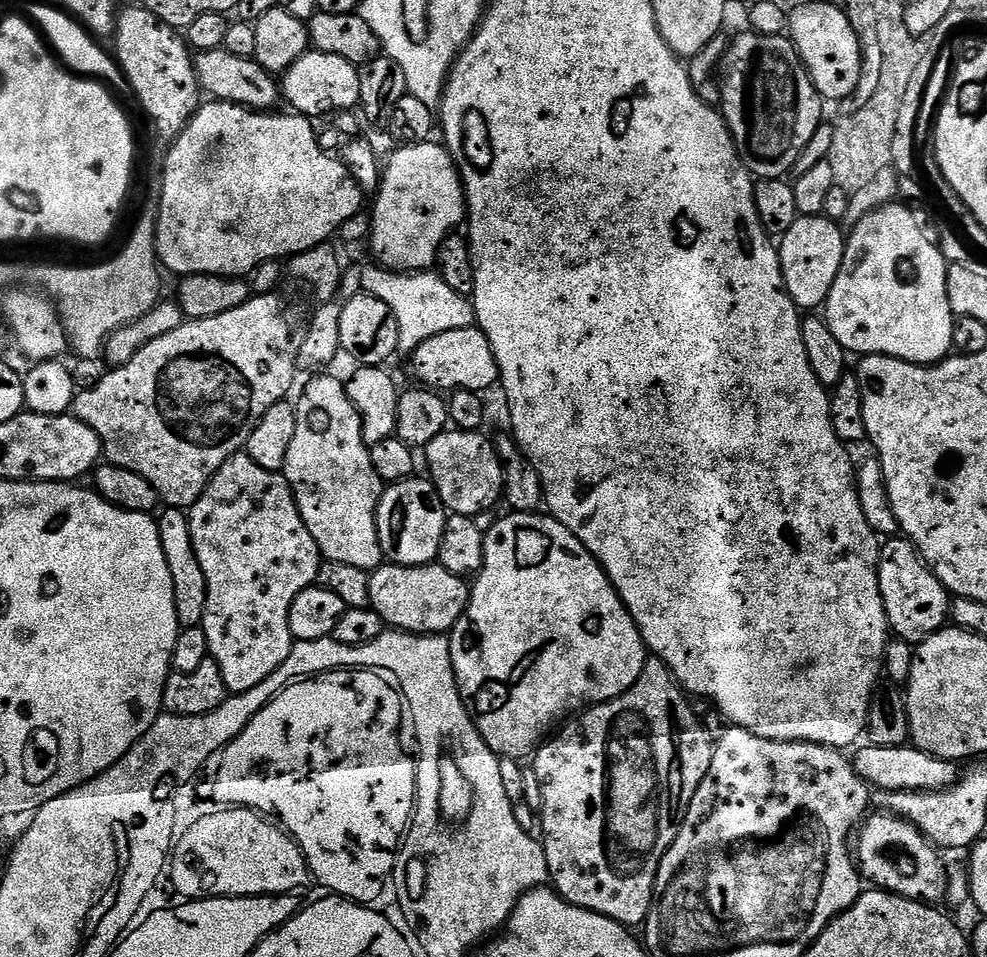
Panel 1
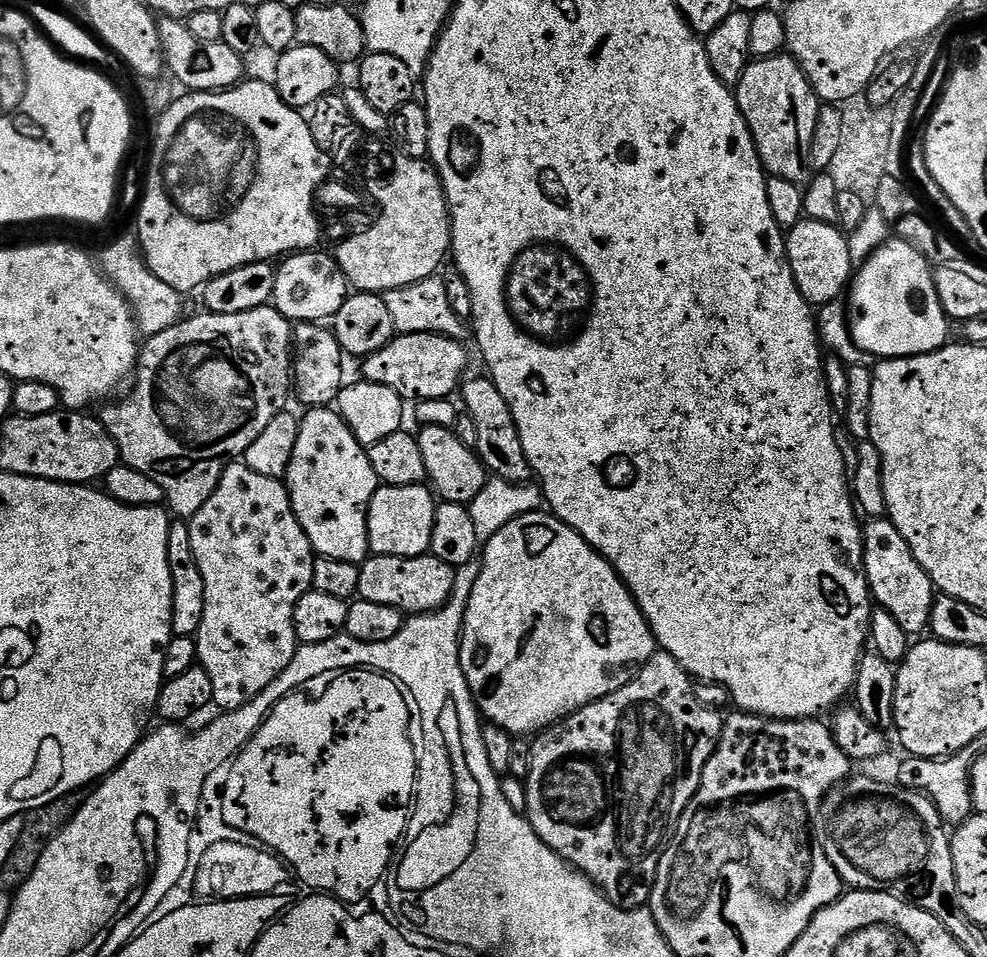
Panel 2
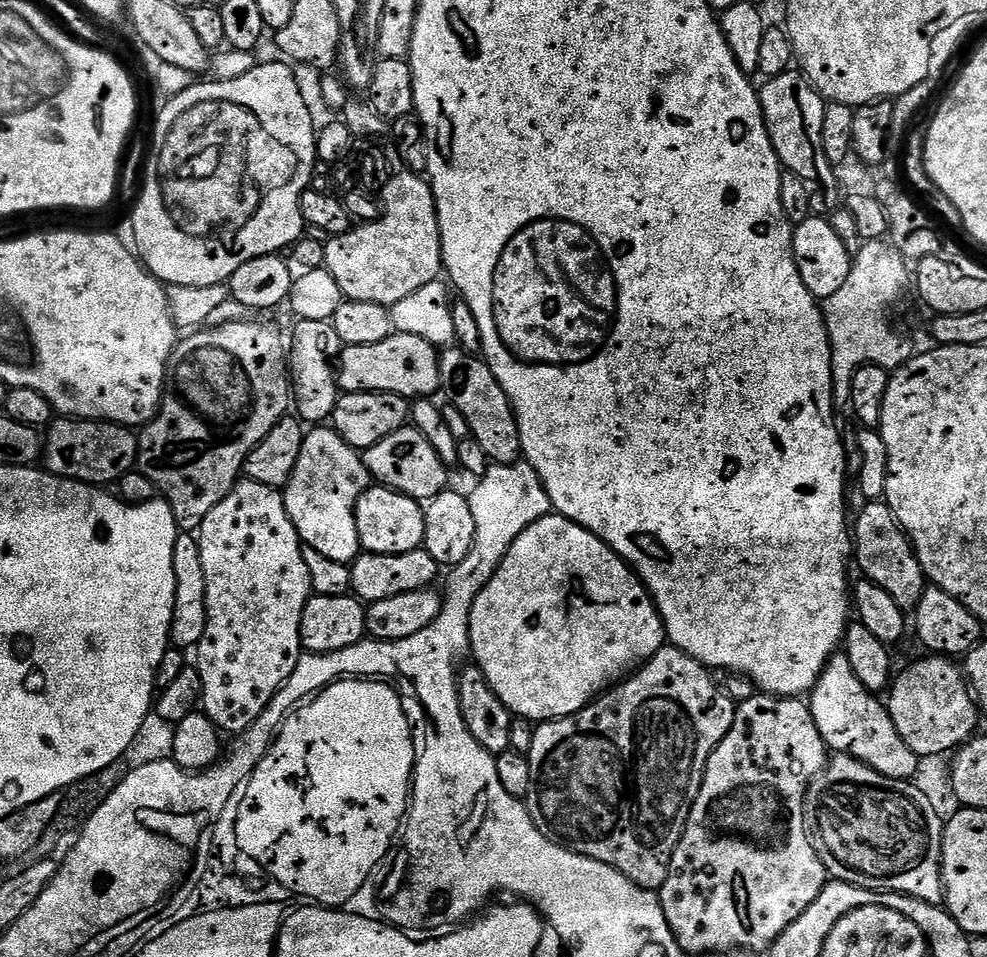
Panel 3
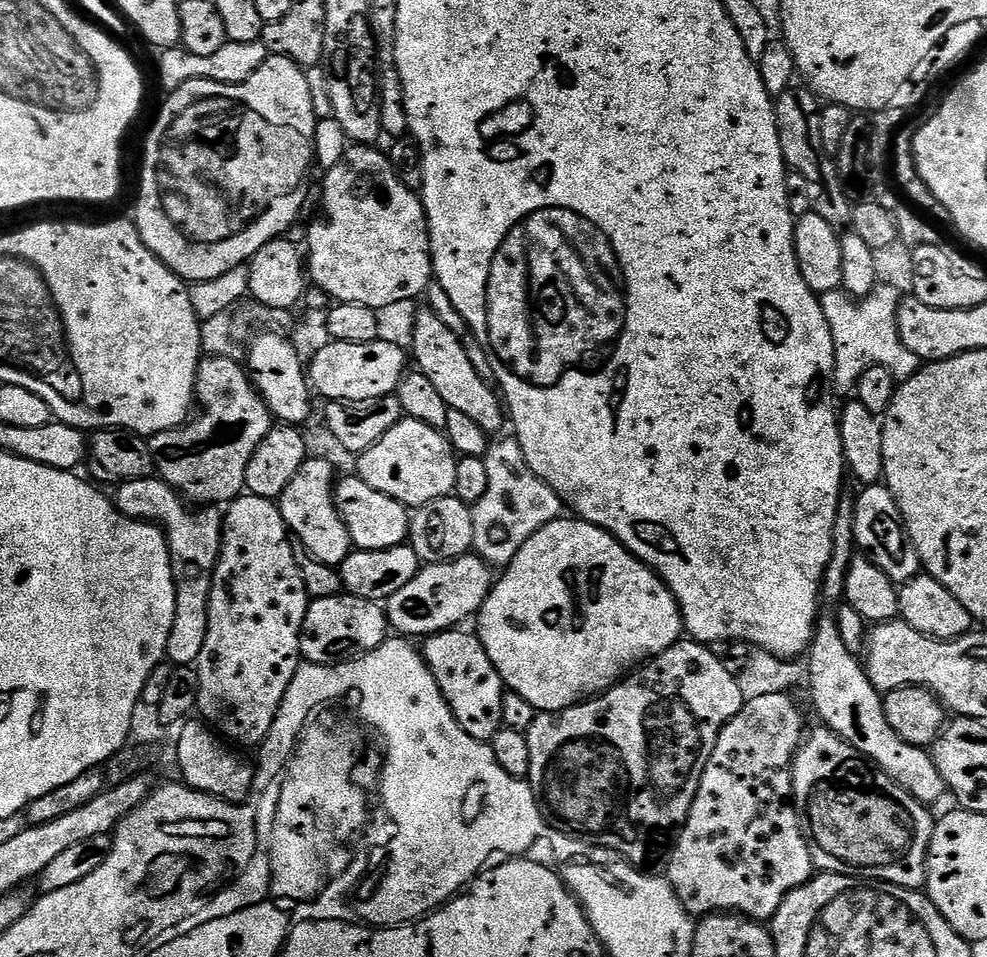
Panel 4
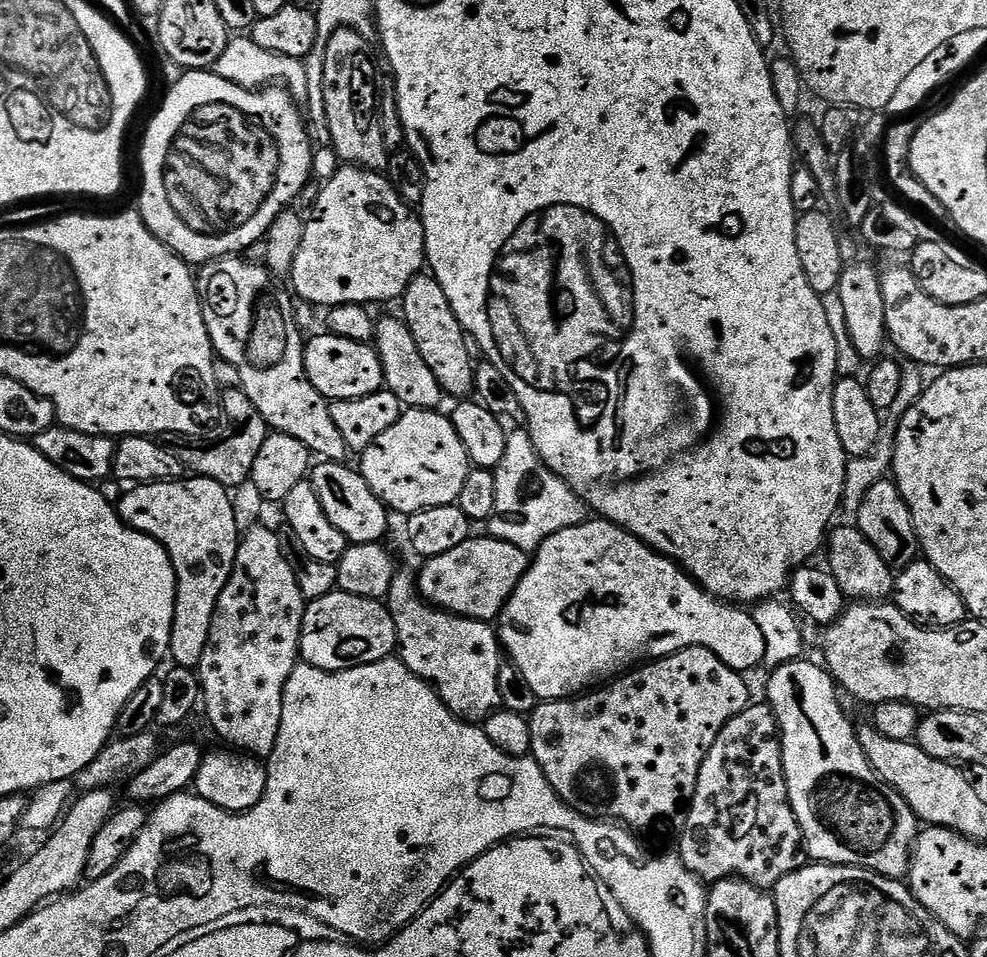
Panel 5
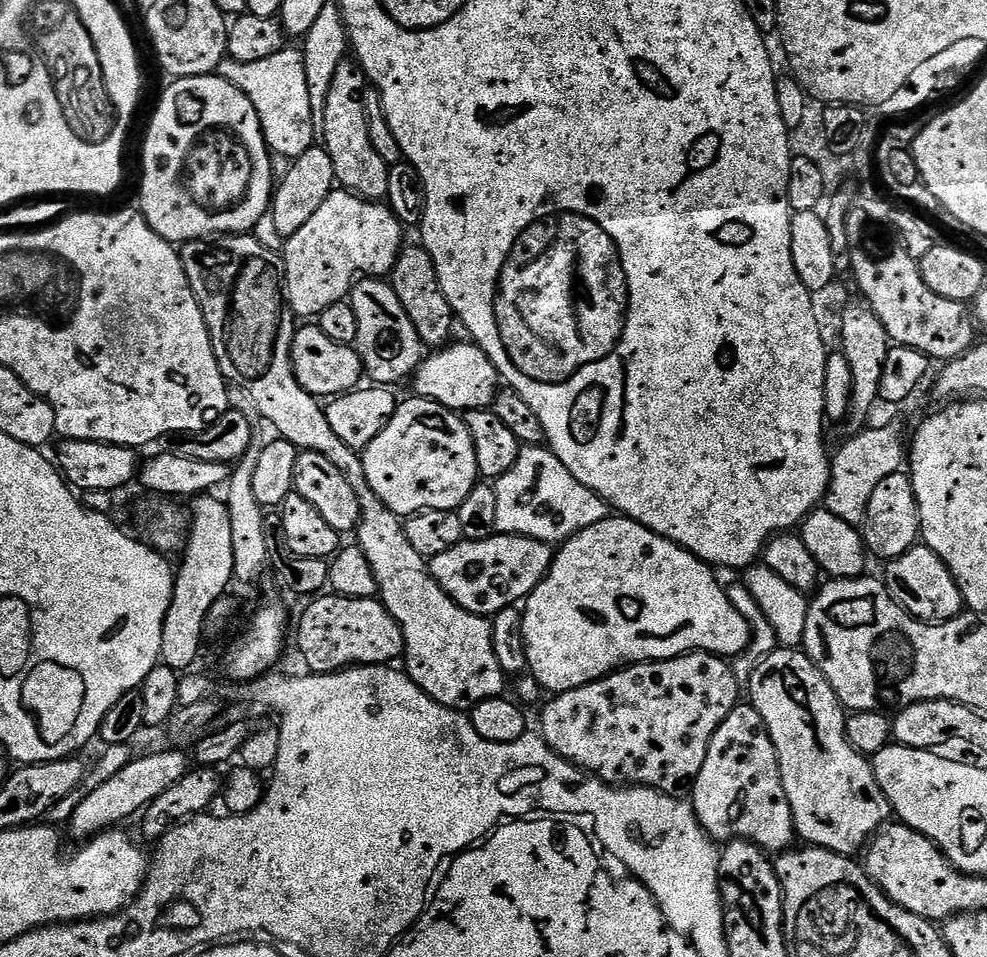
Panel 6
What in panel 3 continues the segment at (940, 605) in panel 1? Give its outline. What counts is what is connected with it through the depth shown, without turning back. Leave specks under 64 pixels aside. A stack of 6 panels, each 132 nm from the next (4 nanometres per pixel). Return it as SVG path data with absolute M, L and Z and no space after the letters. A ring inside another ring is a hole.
M868 502L863 505L860 517L854 520L854 560L860 563L860 568L865 577L873 580L905 614L915 613L918 602L922 598L926 587L924 568L920 565L920 559L916 557L916 549L912 547L896 516L884 502Z

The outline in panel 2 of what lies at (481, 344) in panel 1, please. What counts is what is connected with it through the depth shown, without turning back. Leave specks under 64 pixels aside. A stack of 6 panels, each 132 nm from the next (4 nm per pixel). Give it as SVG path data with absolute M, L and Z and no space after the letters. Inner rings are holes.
M433 332L406 334L405 336L397 334L393 336L385 348L363 357L364 373L362 373L362 376L363 379L375 384L390 386L390 390L394 390L405 402L419 402L430 398L447 400L453 395L451 392L455 388L457 391L461 387L466 376L464 371L468 368L468 352L463 348L464 346L459 340L451 340L449 336L439 336Z

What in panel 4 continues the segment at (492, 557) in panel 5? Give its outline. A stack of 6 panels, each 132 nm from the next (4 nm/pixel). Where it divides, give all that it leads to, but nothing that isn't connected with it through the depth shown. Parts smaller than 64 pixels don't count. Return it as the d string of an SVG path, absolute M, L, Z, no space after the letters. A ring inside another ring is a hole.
M469 554L446 562L424 564L407 586L402 586L386 602L389 625L404 638L427 638L435 632L455 629L463 620L471 621L486 602L494 583L493 565L481 556Z

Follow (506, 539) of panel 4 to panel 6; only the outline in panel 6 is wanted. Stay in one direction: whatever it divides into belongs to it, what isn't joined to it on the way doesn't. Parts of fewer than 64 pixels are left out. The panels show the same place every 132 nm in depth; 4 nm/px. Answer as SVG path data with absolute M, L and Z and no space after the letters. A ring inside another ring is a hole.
M521 447L518 462L495 481L497 494L497 533L506 536L529 536L553 546L576 533L602 522L610 512L594 490L582 486L560 459L547 447Z

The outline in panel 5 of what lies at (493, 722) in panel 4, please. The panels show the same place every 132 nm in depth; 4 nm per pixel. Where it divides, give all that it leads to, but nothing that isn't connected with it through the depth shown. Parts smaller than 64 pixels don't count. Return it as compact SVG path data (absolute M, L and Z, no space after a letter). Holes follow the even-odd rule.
M397 571L386 597L394 618L399 659L420 680L435 688L450 711L465 724L483 725L502 708L498 682L502 645L497 629L483 620L467 620L435 607L420 595L415 575Z

